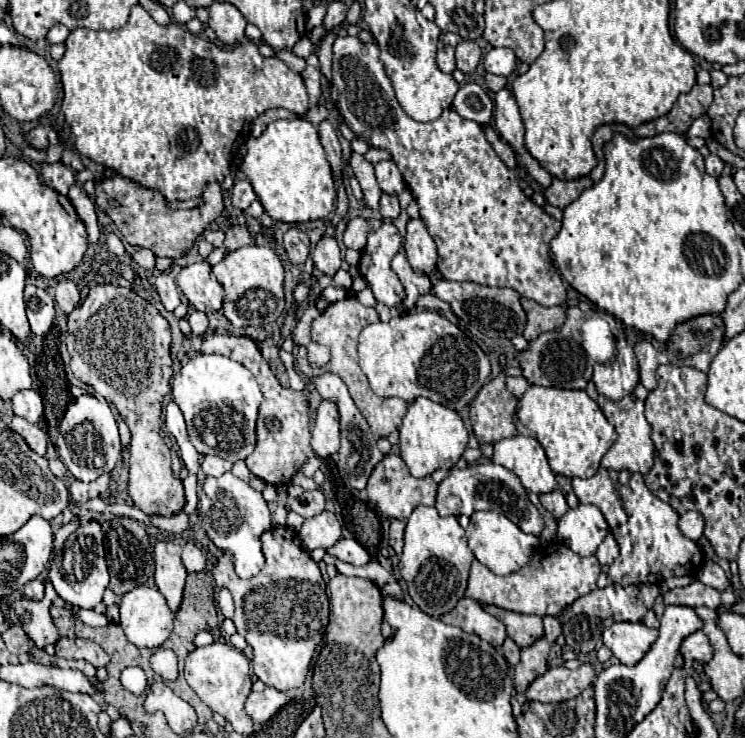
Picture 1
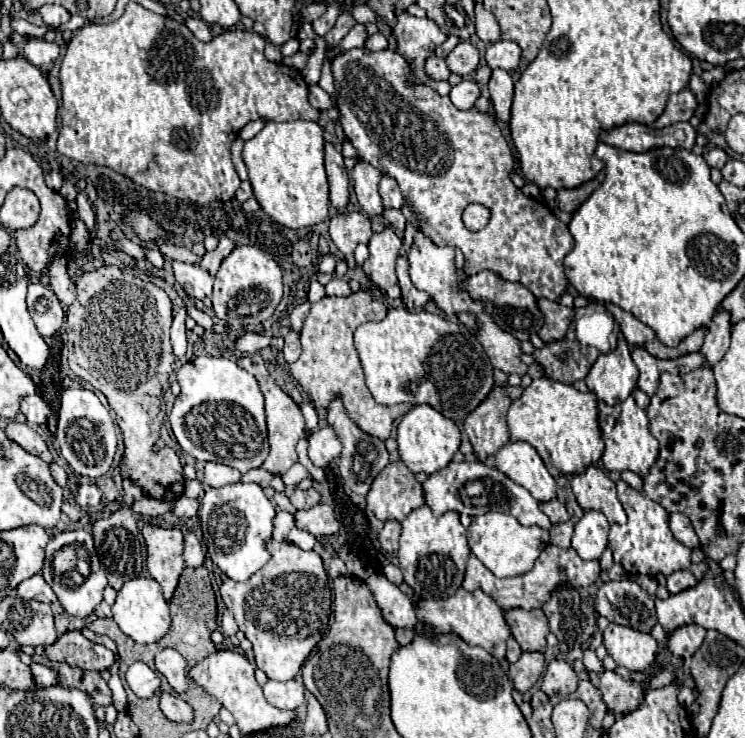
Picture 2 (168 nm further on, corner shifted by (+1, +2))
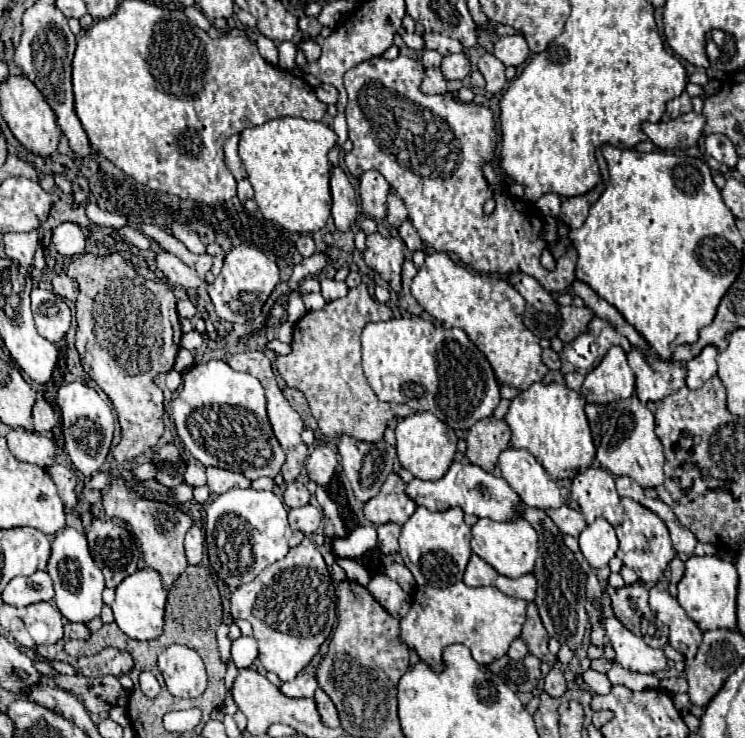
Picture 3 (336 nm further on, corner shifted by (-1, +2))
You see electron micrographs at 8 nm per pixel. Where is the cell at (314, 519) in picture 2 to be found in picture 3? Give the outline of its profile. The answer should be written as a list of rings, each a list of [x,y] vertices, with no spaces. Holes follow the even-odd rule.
[[[304,505],[298,509],[290,509],[288,519],[290,519],[290,527],[294,531],[302,531],[306,537],[312,537],[320,529],[324,513],[316,505]]]

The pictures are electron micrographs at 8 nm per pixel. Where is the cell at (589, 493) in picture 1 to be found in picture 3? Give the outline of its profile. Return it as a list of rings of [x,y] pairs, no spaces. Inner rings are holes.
[[[588,467],[572,479],[572,499],[580,505],[586,523],[602,517],[616,527],[624,519],[614,475],[602,467]]]

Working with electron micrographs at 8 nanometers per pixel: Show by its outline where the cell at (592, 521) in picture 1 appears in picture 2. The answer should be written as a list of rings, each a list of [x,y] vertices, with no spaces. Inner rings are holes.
[[[586,511],[574,525],[572,549],[582,559],[600,559],[608,547],[608,521],[600,511]]]

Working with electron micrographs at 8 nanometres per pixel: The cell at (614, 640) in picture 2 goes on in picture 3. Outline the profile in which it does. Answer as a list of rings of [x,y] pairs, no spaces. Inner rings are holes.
[[[616,617],[602,619],[602,627],[610,639],[612,649],[616,651],[616,663],[624,669],[638,673],[660,673],[666,669],[666,655],[660,649],[652,649],[640,637],[630,633]]]

